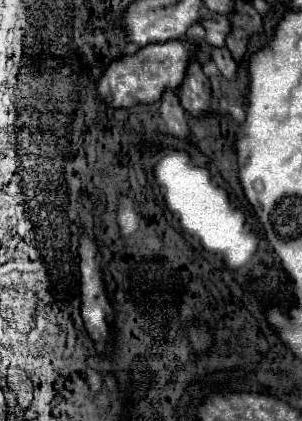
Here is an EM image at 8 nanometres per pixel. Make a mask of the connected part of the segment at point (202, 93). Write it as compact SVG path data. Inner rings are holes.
M190 57L184 81L178 87L178 99L180 99L182 107L194 117L208 111L210 83L208 83L208 77L204 75L200 63L194 57Z

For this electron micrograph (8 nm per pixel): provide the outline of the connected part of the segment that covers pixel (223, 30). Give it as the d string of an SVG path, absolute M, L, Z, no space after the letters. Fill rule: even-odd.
M204 13L200 19L200 25L206 29L206 37L204 41L212 47L222 47L224 45L224 37L230 31L230 21L226 15L220 15L220 21L212 15L212 13Z

